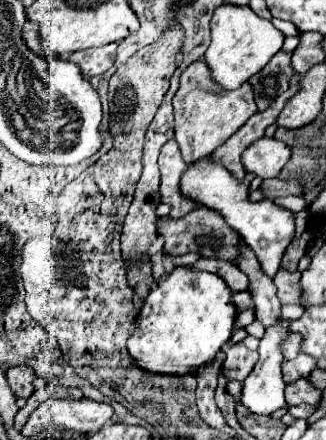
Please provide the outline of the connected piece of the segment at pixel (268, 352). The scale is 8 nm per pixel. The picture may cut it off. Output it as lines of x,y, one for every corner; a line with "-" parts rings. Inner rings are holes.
280,318
276,326
272,328
266,328
266,334
264,338
260,340
260,346
258,346
258,354
260,354
260,360
258,364
254,366
254,370
250,372
248,380
244,380
244,390
242,390
242,404
246,408
250,408
252,412
256,414
272,414
274,410
282,408
284,406
284,388
286,388
286,382
282,378
282,362
284,362
284,354
282,354
282,346
284,342
288,340
290,336
290,320
284,320

